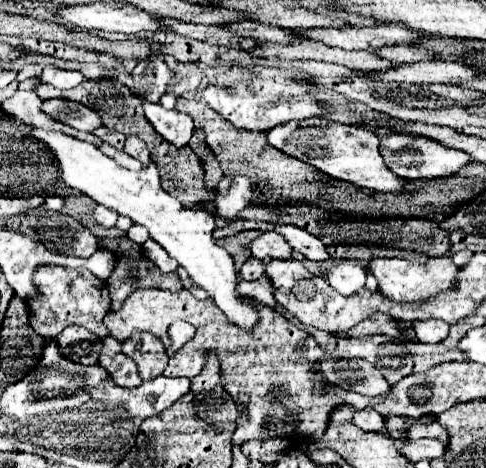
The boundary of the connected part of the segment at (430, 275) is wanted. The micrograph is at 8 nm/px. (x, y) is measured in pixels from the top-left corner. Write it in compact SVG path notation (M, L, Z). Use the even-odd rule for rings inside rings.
M373 258L369 260L369 272L379 282L379 292L395 302L423 302L435 298L439 292L455 290L455 276L459 268L451 258L429 258L425 264L407 262L403 258Z

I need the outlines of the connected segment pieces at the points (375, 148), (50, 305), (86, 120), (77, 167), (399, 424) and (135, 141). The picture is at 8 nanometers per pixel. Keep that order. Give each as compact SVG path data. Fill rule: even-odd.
M307 118L307 120L289 120L267 132L267 140L277 150L299 158L317 170L325 172L335 180L351 182L359 188L369 188L375 192L405 192L407 180L395 176L383 162L379 152L379 138L375 132L363 126L351 126L333 122L327 118Z
M41 266L33 274L33 282L39 288L41 296L29 302L29 324L43 338L55 338L67 326L79 324L97 334L99 338L109 336L107 326L103 324L105 314L109 312L109 292L103 280L97 280L89 270L67 270L59 266Z
M45 100L43 102L43 110L53 116L55 120L83 130L83 132L93 132L95 128L103 126L103 120L97 116L95 110L79 104L79 102L71 102L71 100Z
M25 124L27 134L43 142L51 148L51 152L57 156L61 166L61 178L63 182L89 196L97 204L103 204L121 216L129 216L135 224L141 224L149 230L149 236L159 242L171 258L175 258L191 276L193 282L197 282L203 290L207 290L209 298L215 302L215 306L239 328L253 332L257 328L257 304L253 298L245 298L237 292L239 284L239 272L235 270L235 264L227 250L215 244L213 240L213 228L215 228L215 214L207 210L189 210L185 208L177 198L169 196L159 182L159 170L155 168L153 160L147 168L141 172L131 172L115 164L109 156L105 156L97 146L89 142L81 142L73 136L67 136L57 130L43 130L33 124Z
M387 416L385 418L385 426L387 426L387 432L393 436L393 438L403 438L403 426L405 426L405 418L399 418L399 416Z
M128 136L123 150L127 152L127 154L131 154L133 158L141 160L141 162L147 166L147 162L149 162L149 152L147 152L147 146L143 144L141 138L137 138L137 136Z

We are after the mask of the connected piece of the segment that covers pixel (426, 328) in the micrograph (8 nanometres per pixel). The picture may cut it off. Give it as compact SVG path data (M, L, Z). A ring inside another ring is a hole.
M417 320L413 330L421 342L443 342L447 338L449 324L443 320Z

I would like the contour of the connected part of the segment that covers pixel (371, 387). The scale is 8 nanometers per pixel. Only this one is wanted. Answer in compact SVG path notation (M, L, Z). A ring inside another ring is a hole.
M323 358L321 370L331 384L361 396L389 396L391 392L379 370L361 358Z

